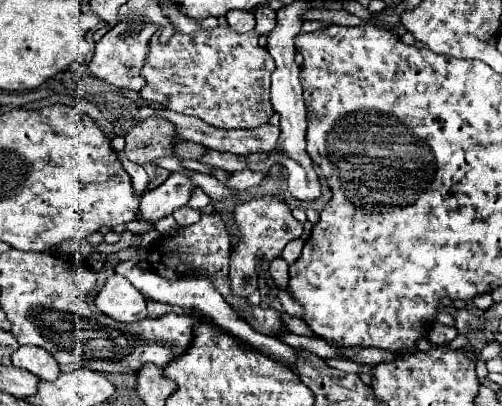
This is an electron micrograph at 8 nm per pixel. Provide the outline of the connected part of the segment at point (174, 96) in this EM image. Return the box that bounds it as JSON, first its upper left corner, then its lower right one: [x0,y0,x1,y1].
[141,26,275,128]

